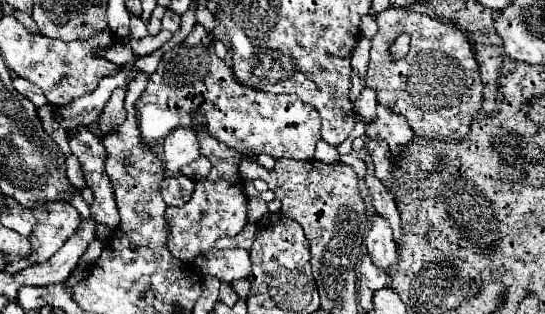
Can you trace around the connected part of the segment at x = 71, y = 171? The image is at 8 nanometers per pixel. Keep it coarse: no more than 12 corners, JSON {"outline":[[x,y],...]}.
{"outline":[[75,156],[67,158],[67,178],[75,188],[85,188]]}

